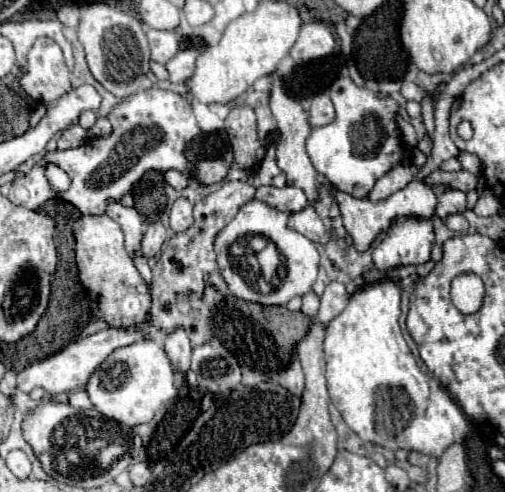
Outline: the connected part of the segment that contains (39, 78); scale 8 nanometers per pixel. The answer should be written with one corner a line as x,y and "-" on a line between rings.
39,37
27,53
27,65
19,73
25,93
37,103
51,103
71,89
71,71
57,41

